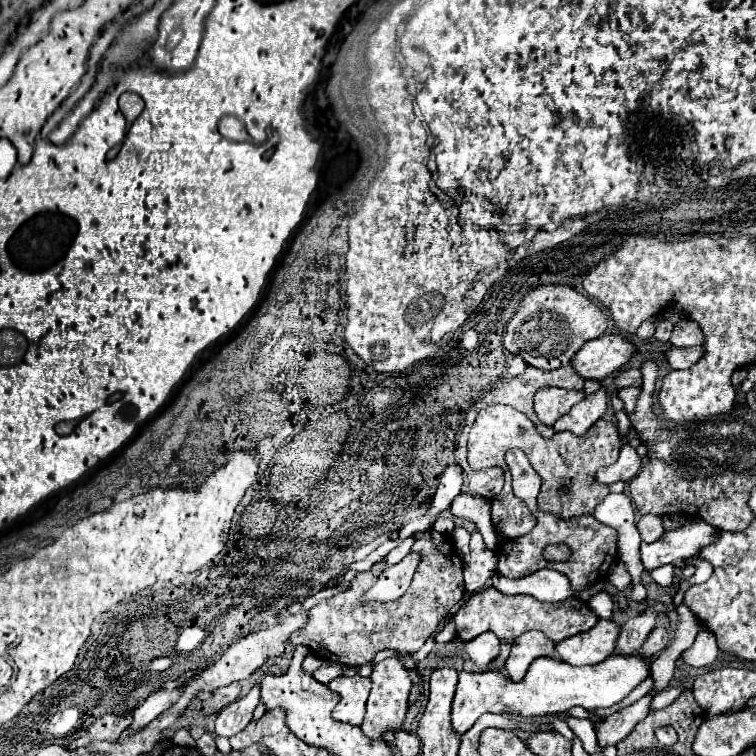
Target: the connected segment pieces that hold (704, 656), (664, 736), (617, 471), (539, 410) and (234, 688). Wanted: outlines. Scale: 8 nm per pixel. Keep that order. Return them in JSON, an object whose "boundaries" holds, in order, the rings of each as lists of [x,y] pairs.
{"boundaries":[[[[700,630],[692,648],[688,648],[682,654],[682,660],[690,666],[708,666],[714,662],[714,658],[718,656],[718,646],[716,646],[716,638],[712,632]]],[[[662,726],[656,730],[656,740],[660,746],[672,746],[678,742],[678,734],[672,726]]],[[[626,442],[620,448],[620,456],[616,460],[616,464],[608,466],[608,468],[600,468],[596,472],[596,480],[610,484],[610,482],[618,482],[618,480],[630,480],[638,474],[640,470],[640,456],[636,454],[636,450]]],[[[540,388],[534,396],[534,412],[542,424],[552,426],[560,416],[568,414],[572,404],[580,402],[584,392],[572,392],[562,388]]],[[[230,684],[230,686],[224,686],[224,688],[218,688],[210,700],[206,700],[204,708],[206,712],[218,712],[222,710],[224,706],[232,704],[236,698],[238,698],[238,692],[240,692],[240,684]]]]}

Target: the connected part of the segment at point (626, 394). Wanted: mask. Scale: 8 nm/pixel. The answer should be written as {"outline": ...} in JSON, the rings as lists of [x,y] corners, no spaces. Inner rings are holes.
{"outline":[[[622,388],[620,392],[618,392],[620,396],[622,396],[622,402],[626,404],[626,414],[632,414],[634,412],[634,408],[636,408],[636,402],[638,402],[638,396],[640,396],[640,388]]]}

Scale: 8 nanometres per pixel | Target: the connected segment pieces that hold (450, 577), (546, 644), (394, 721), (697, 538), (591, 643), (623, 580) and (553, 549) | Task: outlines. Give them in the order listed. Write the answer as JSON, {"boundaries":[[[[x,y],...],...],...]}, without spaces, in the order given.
{"boundaries":[[[[416,532],[412,534],[412,540],[414,544],[410,552],[420,554],[420,564],[410,590],[402,598],[394,602],[364,600],[366,590],[374,584],[374,580],[378,580],[380,572],[384,570],[384,560],[378,560],[368,572],[358,572],[352,578],[348,590],[314,606],[308,612],[306,626],[292,632],[288,642],[292,646],[304,644],[320,658],[340,660],[346,666],[360,666],[364,662],[370,662],[380,650],[386,648],[396,650],[402,656],[420,650],[444,620],[444,616],[460,602],[464,594],[464,562],[460,560],[460,556],[456,556],[450,538],[440,532]]],[[[524,632],[512,642],[510,656],[506,660],[506,672],[514,682],[520,682],[528,670],[528,666],[540,658],[542,654],[554,656],[554,644],[542,632]]],[[[386,658],[374,666],[372,672],[372,690],[366,702],[366,716],[362,722],[362,732],[372,740],[382,740],[386,732],[398,732],[404,724],[404,718],[408,714],[408,696],[412,688],[412,676],[410,670],[398,660],[398,658]]],[[[690,520],[682,528],[666,532],[660,540],[640,546],[640,558],[644,562],[646,570],[672,564],[672,562],[684,562],[688,558],[694,558],[700,554],[700,550],[720,538],[720,528],[706,524],[704,520]]],[[[600,618],[588,632],[580,632],[556,644],[556,652],[564,662],[574,666],[598,664],[614,654],[618,634],[620,626],[614,620]]],[[[620,560],[616,564],[612,564],[610,572],[608,572],[608,580],[615,585],[619,591],[623,591],[625,588],[629,587],[632,582],[632,578],[626,570],[625,564],[622,564]]],[[[548,544],[542,554],[548,562],[566,562],[566,560],[570,560],[572,550],[566,544]]]]}

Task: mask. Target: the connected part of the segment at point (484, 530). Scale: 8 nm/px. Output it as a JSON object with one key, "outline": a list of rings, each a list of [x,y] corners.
{"outline":[[[458,494],[452,502],[452,512],[456,516],[462,516],[462,518],[468,518],[472,520],[480,534],[484,536],[484,542],[490,550],[496,550],[498,548],[498,534],[492,526],[492,518],[490,518],[490,502],[484,500],[484,498],[478,498],[478,496],[472,496],[472,494]]]}

